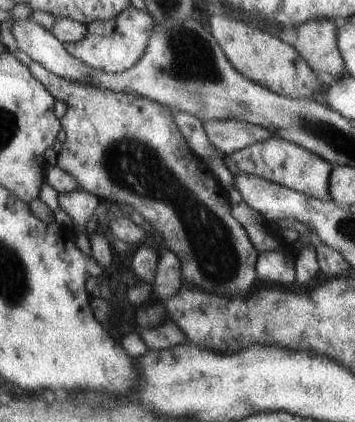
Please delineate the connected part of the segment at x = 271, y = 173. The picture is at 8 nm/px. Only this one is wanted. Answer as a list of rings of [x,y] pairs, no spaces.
[[[279,137],[250,145],[224,157],[224,164],[232,174],[255,174],[279,185],[300,191],[321,201],[332,200],[328,192],[328,179],[333,165],[316,153]]]

